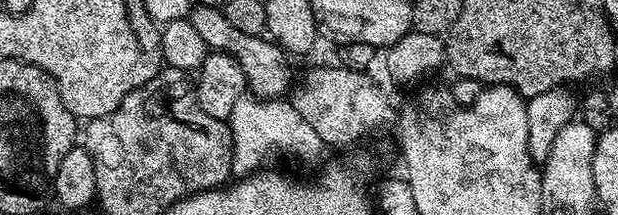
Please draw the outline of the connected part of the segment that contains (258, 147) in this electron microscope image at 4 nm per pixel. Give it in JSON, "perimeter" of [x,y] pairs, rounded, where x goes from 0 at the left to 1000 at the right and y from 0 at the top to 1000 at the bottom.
{"perimeter":[[[396,437],[382,474],[369,563],[377,623],[374,805],[385,828],[416,805],[437,716],[476,716],[495,753],[508,753],[528,698],[526,665],[506,609],[505,577],[498,577],[464,460],[421,460]]]}

